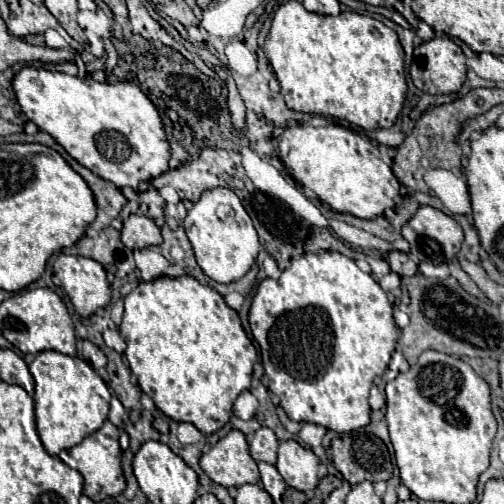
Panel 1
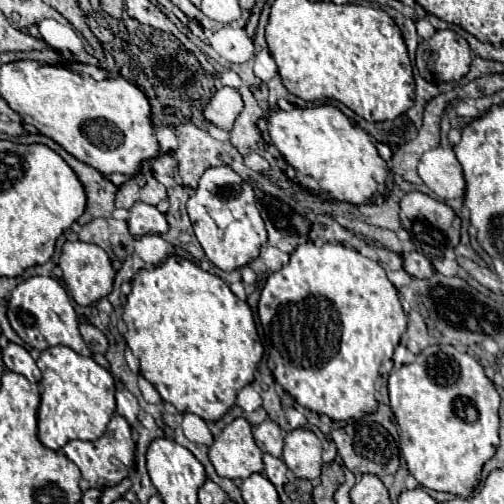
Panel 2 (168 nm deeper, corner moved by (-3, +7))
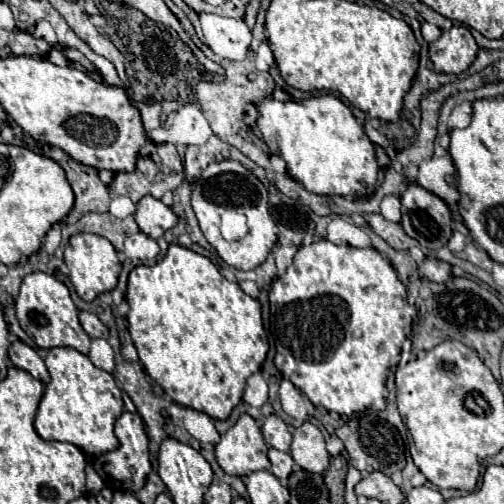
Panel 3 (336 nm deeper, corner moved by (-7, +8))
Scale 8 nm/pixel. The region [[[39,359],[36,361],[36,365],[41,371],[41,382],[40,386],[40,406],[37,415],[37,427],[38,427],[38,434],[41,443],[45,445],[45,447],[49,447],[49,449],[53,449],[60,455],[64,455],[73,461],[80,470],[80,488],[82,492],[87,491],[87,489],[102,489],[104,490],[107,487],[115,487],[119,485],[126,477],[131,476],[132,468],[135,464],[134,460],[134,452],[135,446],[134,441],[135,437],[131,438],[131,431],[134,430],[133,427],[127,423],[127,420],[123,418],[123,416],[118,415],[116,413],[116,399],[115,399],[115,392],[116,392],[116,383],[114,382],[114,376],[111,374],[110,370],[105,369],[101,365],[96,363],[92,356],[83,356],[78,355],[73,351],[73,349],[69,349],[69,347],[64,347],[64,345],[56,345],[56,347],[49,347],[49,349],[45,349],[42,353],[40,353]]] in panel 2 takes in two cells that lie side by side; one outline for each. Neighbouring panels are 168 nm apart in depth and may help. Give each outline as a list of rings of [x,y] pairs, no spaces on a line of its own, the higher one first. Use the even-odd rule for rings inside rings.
[[[64,345],[49,347],[40,354],[36,365],[42,376],[37,415],[41,443],[57,452],[68,441],[94,441],[101,437],[116,411],[116,383],[110,370],[98,365],[92,356],[78,355]]]
[[[114,412],[106,431],[98,439],[94,439],[94,441],[71,440],[64,447],[58,449],[58,454],[64,455],[79,467],[82,492],[92,488],[104,490],[107,487],[115,487],[126,477],[131,476],[135,464],[134,452],[136,449],[136,445],[134,445],[135,437],[131,438],[132,430],[134,429],[130,427],[127,420]]]

